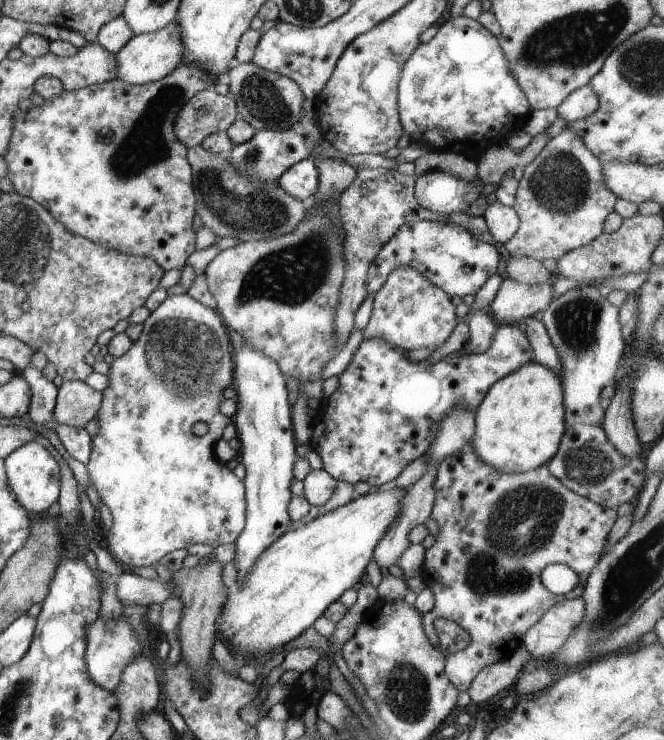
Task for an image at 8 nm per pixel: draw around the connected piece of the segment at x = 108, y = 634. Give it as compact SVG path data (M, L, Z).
M119 617L117 620L107 620L107 618L97 618L87 626L85 632L85 651L83 662L85 662L85 672L91 684L107 690L113 690L119 684L121 670L129 662L135 661L135 656L142 654L143 646L139 643L137 634L131 630L125 617Z

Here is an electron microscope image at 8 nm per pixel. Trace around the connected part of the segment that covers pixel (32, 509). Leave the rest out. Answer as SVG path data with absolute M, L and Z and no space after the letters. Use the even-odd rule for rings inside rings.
M34 441L23 442L4 459L4 470L8 486L29 515L37 515L56 503L60 490L59 466L43 444Z

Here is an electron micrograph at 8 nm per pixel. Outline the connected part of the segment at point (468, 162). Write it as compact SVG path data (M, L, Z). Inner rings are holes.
M427 150L422 156L414 160L413 178L431 171L442 172L445 178L471 182L476 178L477 165L475 160L450 151Z

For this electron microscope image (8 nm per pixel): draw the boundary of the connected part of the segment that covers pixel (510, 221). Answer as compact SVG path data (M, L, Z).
M491 202L483 212L483 222L487 230L495 240L495 246L501 249L501 246L510 240L517 231L519 218L513 208L503 206L499 202Z

